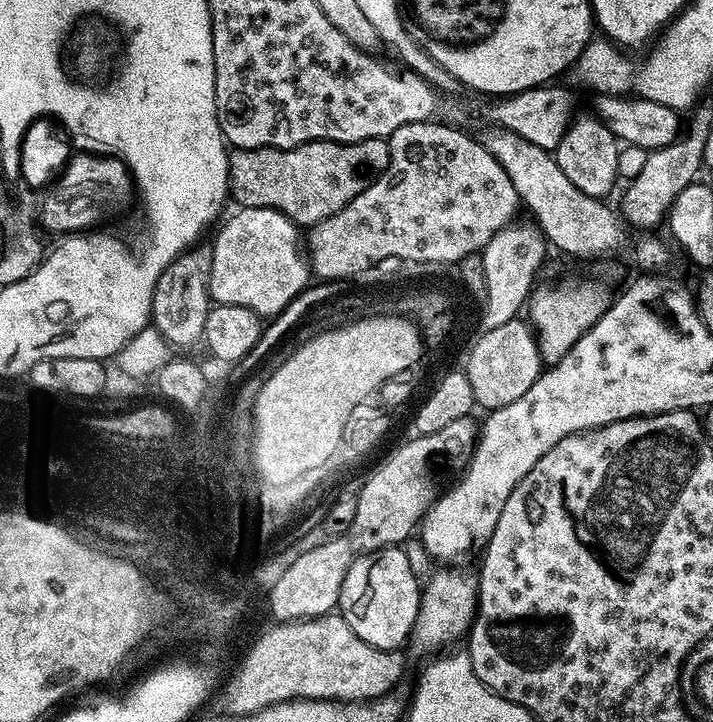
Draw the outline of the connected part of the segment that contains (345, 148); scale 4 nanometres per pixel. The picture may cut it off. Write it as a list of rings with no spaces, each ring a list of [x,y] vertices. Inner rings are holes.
[[[370,138],[362,142],[350,142],[343,144],[342,142],[330,142],[329,140],[315,140],[314,142],[306,142],[302,146],[294,146],[293,148],[238,148],[229,155],[228,158],[228,190],[231,199],[242,208],[273,208],[278,210],[284,216],[289,216],[293,224],[297,226],[311,226],[322,222],[326,218],[330,218],[334,214],[338,214],[338,210],[342,210],[354,198],[358,198],[358,194],[362,194],[362,190],[366,190],[384,173],[386,166],[390,162],[390,150],[388,149],[387,139],[379,140],[378,138]]]

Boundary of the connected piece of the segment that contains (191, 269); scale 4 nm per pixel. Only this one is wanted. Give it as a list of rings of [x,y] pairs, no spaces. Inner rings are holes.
[[[197,243],[187,248],[181,256],[176,256],[174,262],[170,262],[166,270],[162,270],[154,286],[151,323],[171,347],[186,348],[198,344],[203,339],[206,318],[212,307],[212,299],[208,292],[211,265],[211,243]]]

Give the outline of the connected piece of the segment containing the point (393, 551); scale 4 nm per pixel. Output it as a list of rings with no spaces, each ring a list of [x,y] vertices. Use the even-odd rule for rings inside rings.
[[[400,546],[380,548],[376,552],[366,552],[363,556],[356,557],[356,561],[348,567],[346,578],[342,582],[340,602],[338,605],[339,615],[344,621],[362,638],[362,642],[370,642],[370,646],[381,650],[396,650],[401,647],[400,643],[407,641],[412,634],[412,627],[416,621],[416,615],[420,609],[421,581],[416,581],[416,572],[412,569],[412,560],[404,553],[405,549]]]

